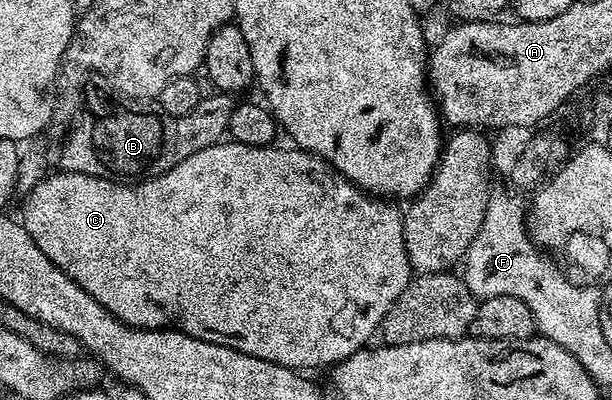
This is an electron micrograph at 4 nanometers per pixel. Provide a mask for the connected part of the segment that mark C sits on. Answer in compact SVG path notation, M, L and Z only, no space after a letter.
M219 141L208 149L200 149L200 153L192 153L192 157L184 157L180 165L162 175L151 175L149 179L131 183L59 170L58 175L50 173L43 177L25 196L26 204L22 207L20 222L32 241L40 245L48 261L55 263L69 279L80 285L80 289L84 289L84 293L96 297L96 301L100 301L108 313L129 327L144 327L148 331L173 328L200 341L231 347L281 367L330 369L335 363L352 357L352 353L361 351L373 340L370 339L373 335L375 338L388 309L392 309L396 297L404 293L411 281L412 268L402 228L404 215L401 210L389 207L394 206L389 202L355 187L319 155L290 145L278 146L253 147L233 141Z

